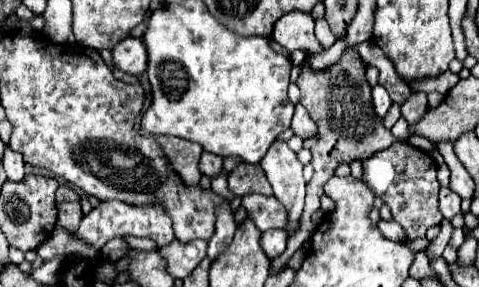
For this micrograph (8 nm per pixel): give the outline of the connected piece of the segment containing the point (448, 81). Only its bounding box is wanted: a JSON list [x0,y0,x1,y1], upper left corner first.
[412,71,460,95]

